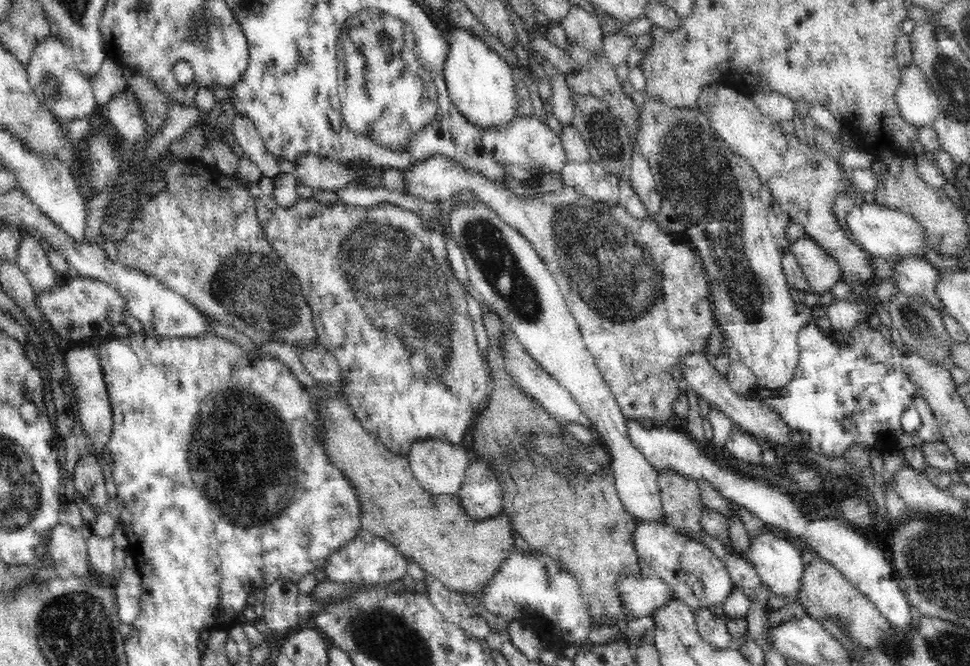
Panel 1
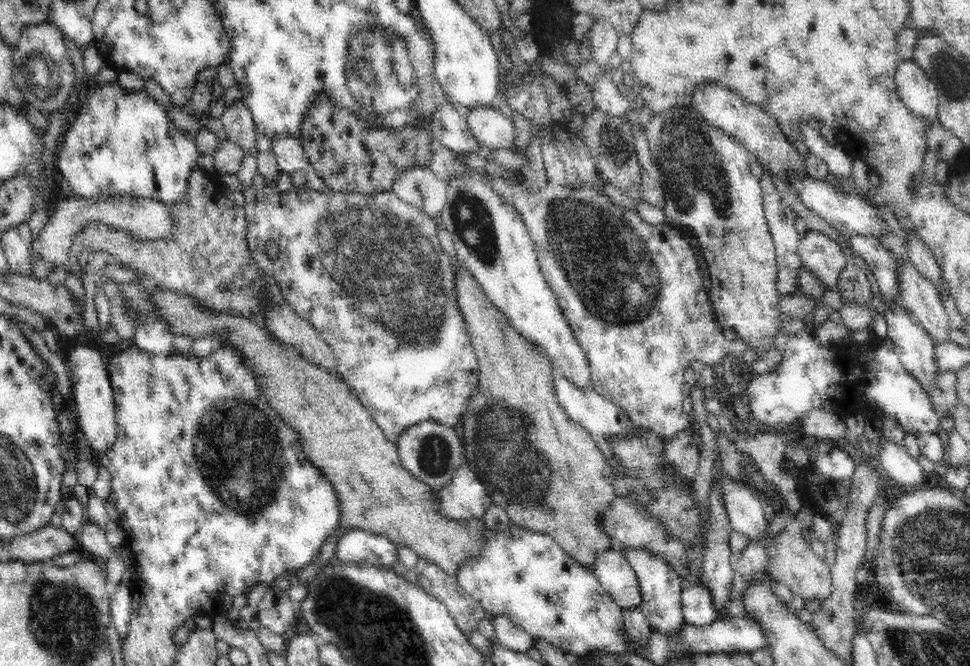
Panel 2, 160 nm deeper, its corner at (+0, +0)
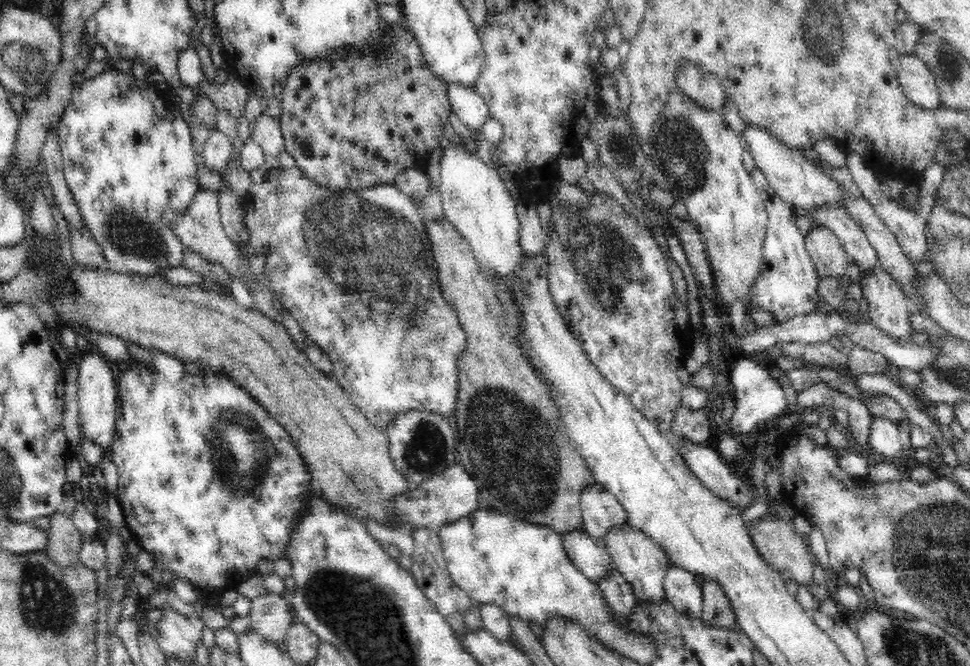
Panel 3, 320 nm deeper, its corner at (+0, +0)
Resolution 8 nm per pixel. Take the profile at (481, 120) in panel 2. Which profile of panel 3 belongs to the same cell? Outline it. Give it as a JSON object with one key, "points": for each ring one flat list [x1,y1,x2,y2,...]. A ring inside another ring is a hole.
{"points":[[448,85,448,95,454,114,471,130,481,132,486,120,492,118,488,102,476,90]]}

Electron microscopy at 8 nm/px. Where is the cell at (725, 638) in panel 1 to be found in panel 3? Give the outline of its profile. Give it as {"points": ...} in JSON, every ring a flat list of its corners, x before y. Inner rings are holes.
{"points":[[671,565,664,578,667,601,678,614,688,618,701,618,703,612,703,592,696,583,696,576,690,571]]}

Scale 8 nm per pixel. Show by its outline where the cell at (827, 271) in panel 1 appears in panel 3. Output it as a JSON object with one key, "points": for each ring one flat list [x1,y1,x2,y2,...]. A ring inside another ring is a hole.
{"points":[[813,226,804,242,820,277,844,279,850,258,843,249,840,237,824,226]]}

